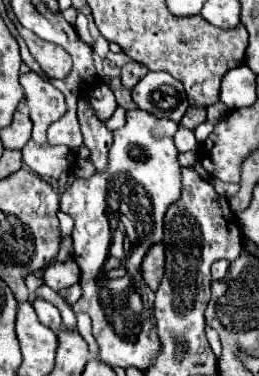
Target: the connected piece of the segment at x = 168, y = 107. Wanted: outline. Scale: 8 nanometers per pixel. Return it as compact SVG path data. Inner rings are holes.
M149 72L131 90L137 108L179 122L189 108L183 84L167 72Z

